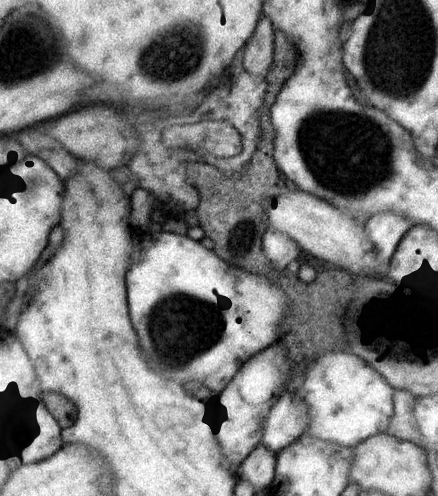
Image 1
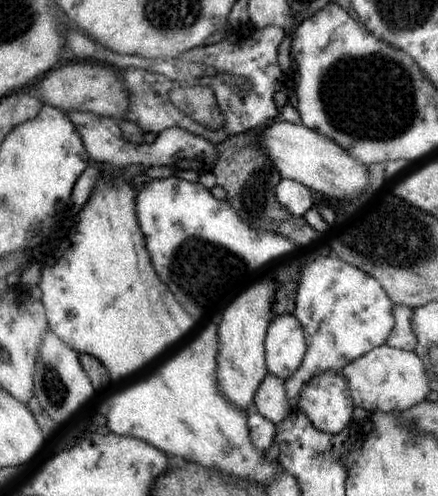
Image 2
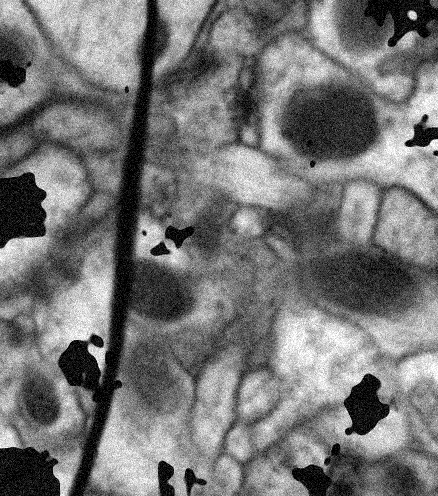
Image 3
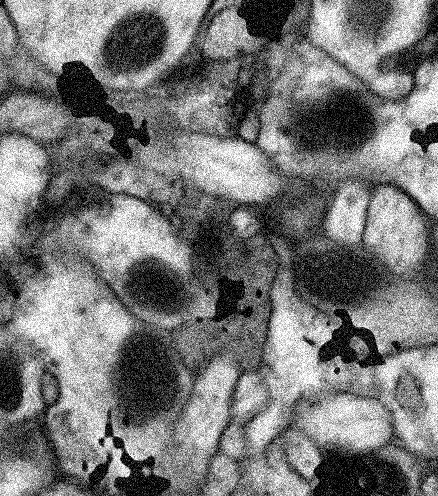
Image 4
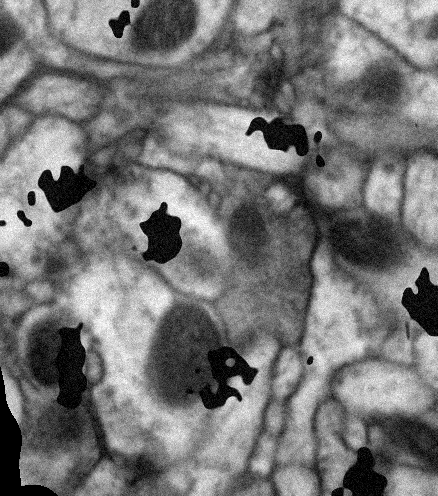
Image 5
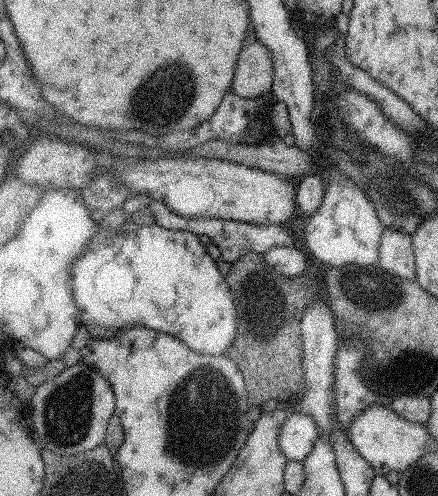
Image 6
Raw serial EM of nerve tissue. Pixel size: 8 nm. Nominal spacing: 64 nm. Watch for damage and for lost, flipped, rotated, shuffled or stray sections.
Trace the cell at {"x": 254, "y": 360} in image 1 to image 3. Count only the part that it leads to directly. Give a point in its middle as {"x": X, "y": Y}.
{"x": 216, "y": 397}

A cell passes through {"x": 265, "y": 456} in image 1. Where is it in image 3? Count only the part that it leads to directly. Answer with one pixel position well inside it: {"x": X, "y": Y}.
{"x": 238, "y": 443}

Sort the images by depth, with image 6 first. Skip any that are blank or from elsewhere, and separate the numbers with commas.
6, 5, 4, 3, 2, 1

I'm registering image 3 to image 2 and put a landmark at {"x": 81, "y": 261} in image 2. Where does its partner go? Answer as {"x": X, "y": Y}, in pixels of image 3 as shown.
{"x": 77, "y": 292}

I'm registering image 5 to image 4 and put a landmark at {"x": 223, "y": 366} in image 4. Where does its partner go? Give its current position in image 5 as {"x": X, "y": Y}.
{"x": 266, "y": 337}

